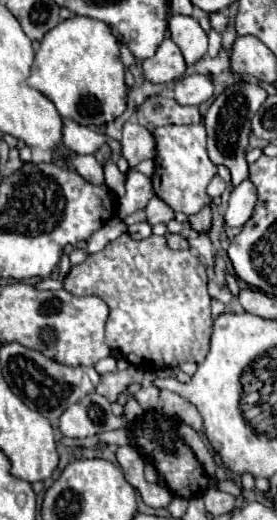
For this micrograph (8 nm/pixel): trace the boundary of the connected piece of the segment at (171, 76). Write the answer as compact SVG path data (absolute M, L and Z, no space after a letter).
M165 38L153 58L143 60L143 76L153 84L171 84L185 74L185 60L179 46Z

